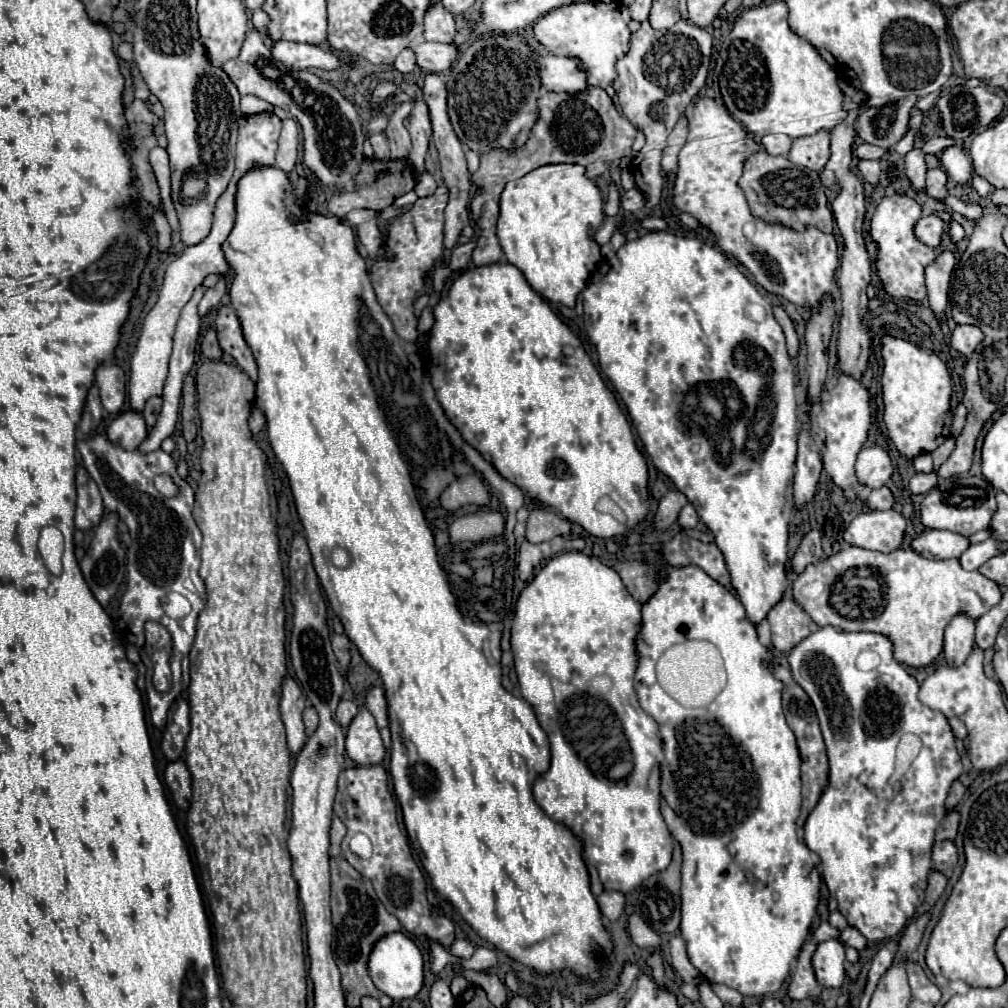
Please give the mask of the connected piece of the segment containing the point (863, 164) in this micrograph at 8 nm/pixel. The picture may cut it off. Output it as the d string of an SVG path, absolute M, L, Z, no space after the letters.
M859 161L857 169L865 177L865 181L871 183L871 185L877 185L877 181L881 179L881 173L883 173L881 161Z

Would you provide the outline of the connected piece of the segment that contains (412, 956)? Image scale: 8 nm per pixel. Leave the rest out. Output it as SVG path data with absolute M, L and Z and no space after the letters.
M401 931L385 935L383 939L379 939L379 943L375 943L375 947L371 949L371 959L367 961L367 969L369 969L369 975L375 983L375 987L381 993L385 993L393 999L415 997L419 993L421 985L423 985L423 957L421 957L421 951Z

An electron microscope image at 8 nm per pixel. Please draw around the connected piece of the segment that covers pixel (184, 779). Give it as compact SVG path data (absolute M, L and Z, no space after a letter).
M181 759L171 761L165 769L163 779L173 795L173 801L181 809L187 809L189 801L191 801L191 773L189 773L185 761L181 761Z

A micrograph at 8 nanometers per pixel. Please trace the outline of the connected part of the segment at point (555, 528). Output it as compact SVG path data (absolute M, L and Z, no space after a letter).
M545 509L531 511L527 519L527 541L531 543L543 543L553 537L569 537L571 535L571 523L563 519L561 515Z

